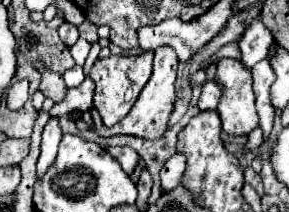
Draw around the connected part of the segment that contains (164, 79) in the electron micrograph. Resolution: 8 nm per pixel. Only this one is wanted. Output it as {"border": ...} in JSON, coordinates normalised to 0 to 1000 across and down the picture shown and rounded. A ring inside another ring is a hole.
{"border":[[[550,222],[536,241],[536,288],[529,288],[529,354],[509,382],[509,401],[495,410],[481,458],[464,486],[453,524],[405,590],[391,599],[363,599],[349,580],[343,524],[329,505],[308,514],[322,580],[329,580],[329,627],[349,646],[384,646],[384,637],[474,637],[474,646],[502,646],[502,656],[543,656],[571,627],[578,608],[578,571],[585,571],[585,533],[599,524],[599,486],[606,486],[606,344],[612,344],[612,250],[599,241],[599,222]]]}

